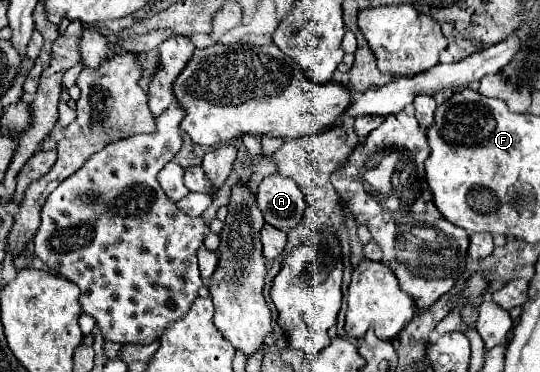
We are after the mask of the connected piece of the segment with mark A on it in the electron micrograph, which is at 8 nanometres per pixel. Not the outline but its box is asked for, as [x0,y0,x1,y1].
[257,173,305,231]

